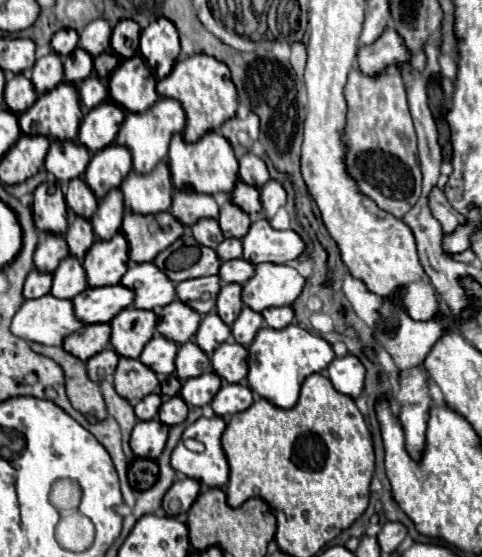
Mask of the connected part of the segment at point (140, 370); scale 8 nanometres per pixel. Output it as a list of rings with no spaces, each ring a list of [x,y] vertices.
[[[119,360],[115,370],[115,392],[129,400],[137,402],[149,394],[159,394],[159,380],[151,368],[147,368],[141,360]]]

